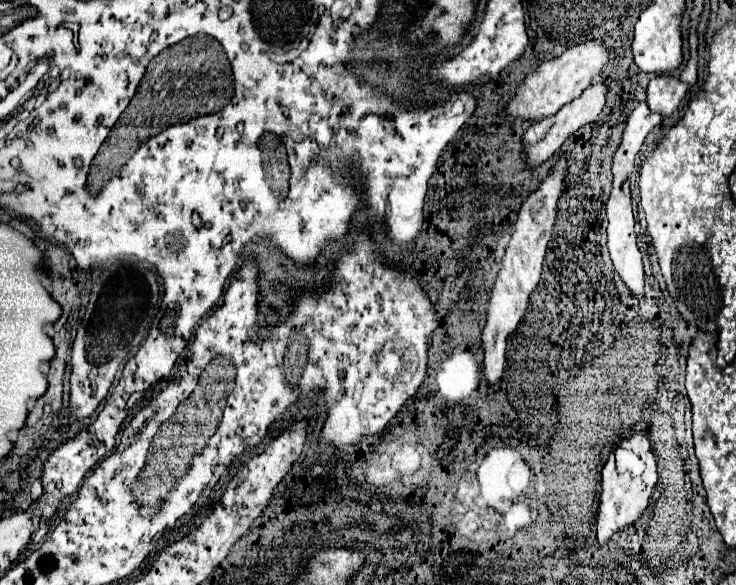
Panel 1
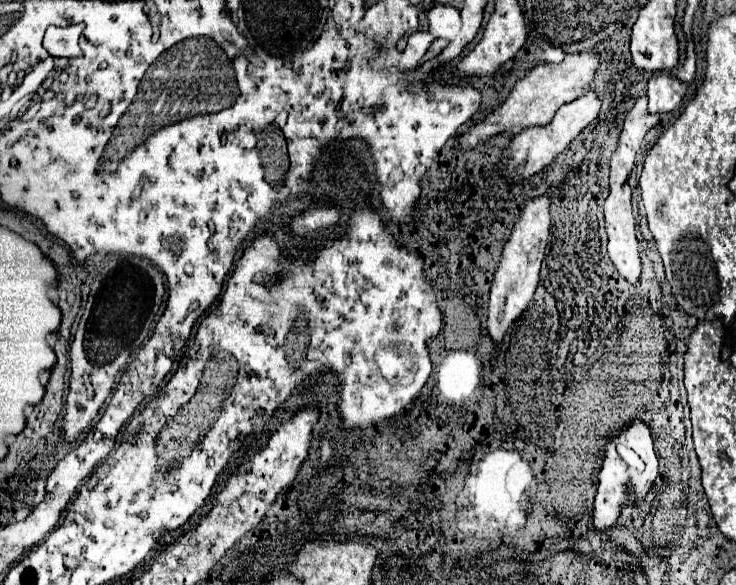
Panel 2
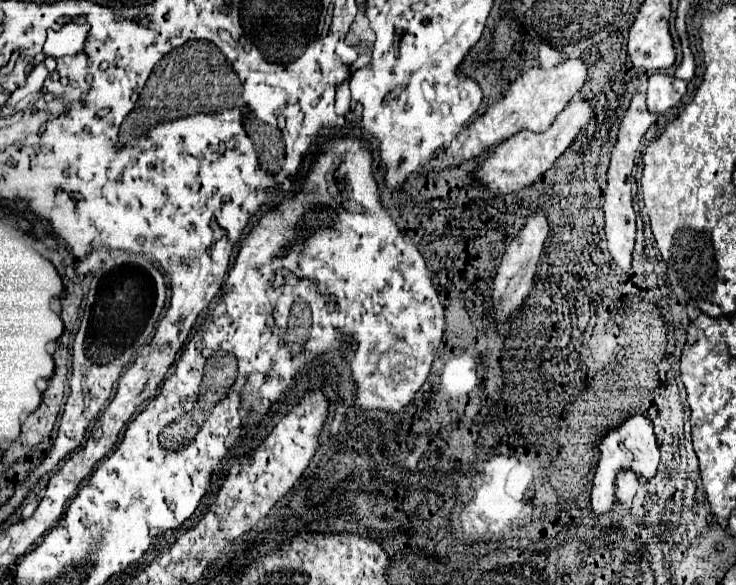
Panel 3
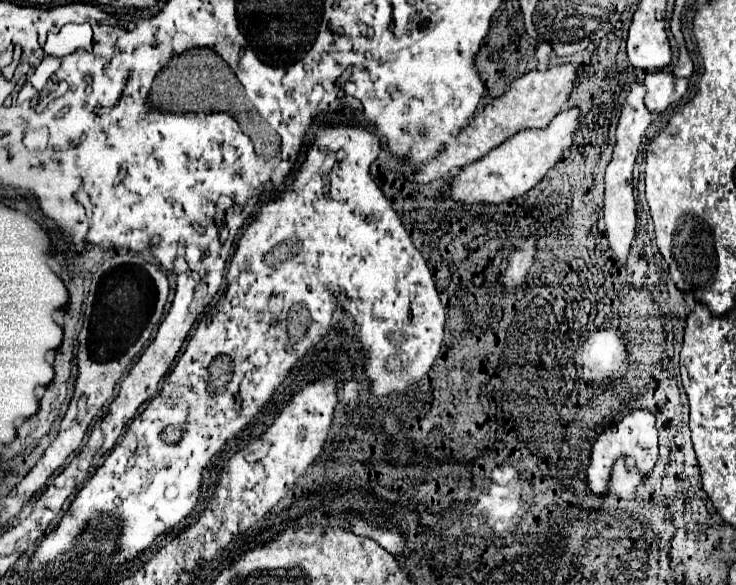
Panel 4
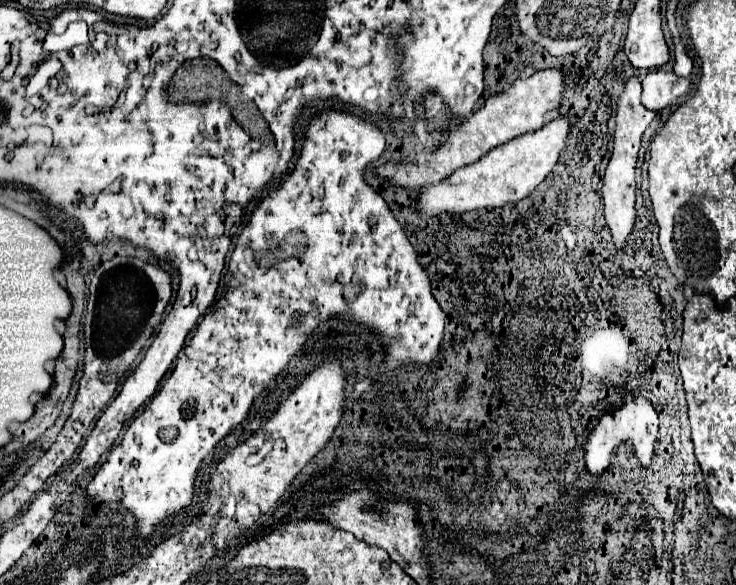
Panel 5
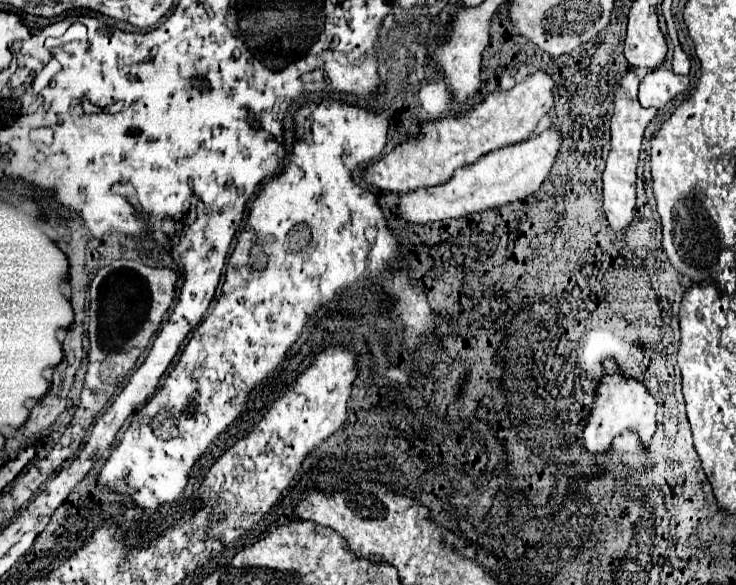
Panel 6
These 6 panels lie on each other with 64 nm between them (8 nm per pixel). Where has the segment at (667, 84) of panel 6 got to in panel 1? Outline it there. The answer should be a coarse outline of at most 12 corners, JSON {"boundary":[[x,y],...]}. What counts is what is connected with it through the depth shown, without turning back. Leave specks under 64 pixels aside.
{"boundary":[[674,76],[650,80],[648,108],[670,116],[688,84]]}

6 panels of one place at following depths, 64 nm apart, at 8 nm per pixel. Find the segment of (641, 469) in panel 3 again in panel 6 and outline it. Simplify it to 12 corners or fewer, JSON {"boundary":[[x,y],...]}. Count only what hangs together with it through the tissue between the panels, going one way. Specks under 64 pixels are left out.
{"boundary":[[612,360],[584,430],[586,452],[608,454],[626,430],[644,450],[656,402]]}

